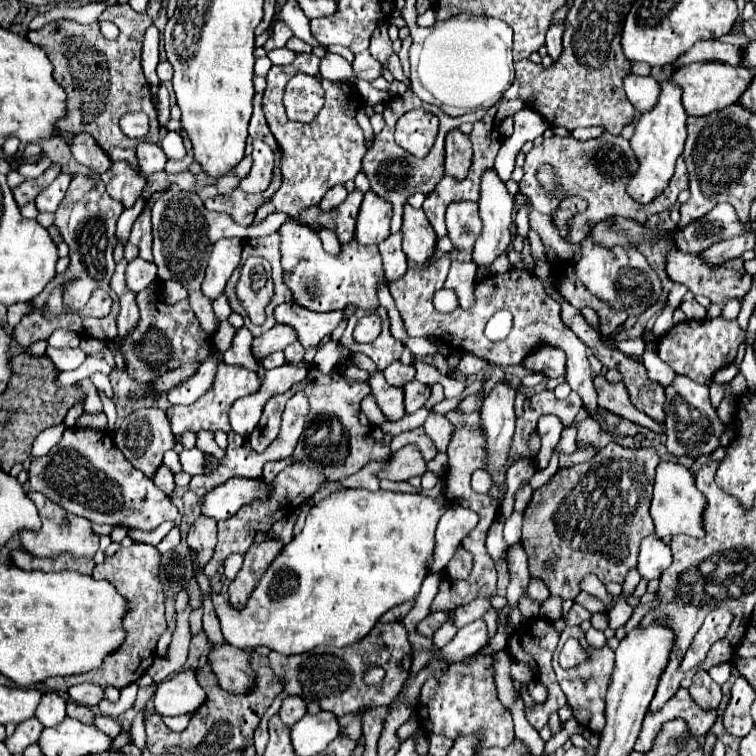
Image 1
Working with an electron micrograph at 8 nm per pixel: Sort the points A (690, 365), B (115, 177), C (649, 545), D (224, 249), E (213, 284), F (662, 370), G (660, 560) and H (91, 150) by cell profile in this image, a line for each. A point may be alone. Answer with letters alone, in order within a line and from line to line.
A
B
C G
D E
F
H

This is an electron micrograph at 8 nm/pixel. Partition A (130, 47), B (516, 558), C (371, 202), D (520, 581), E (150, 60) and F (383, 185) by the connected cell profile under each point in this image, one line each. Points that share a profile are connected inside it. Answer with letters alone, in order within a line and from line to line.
A
B D
C
E
F

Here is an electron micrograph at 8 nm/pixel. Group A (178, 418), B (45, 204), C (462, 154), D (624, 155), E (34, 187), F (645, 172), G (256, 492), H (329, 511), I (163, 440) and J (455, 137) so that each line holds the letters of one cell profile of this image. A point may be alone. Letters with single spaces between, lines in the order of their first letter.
A
B
C J
D
E
F
G
H
I

